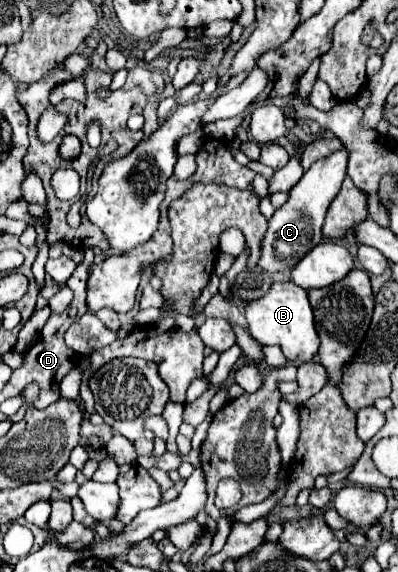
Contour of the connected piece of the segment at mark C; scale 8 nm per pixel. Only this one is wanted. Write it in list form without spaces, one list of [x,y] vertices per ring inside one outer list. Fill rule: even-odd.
[[[341,148],[339,152],[329,154],[327,158],[317,160],[305,174],[303,178],[291,188],[287,202],[275,210],[273,218],[269,220],[269,228],[261,240],[261,258],[257,266],[269,274],[283,272],[289,264],[297,264],[309,250],[315,248],[323,240],[321,226],[325,222],[325,214],[341,190],[341,184],[347,174],[347,148]]]

